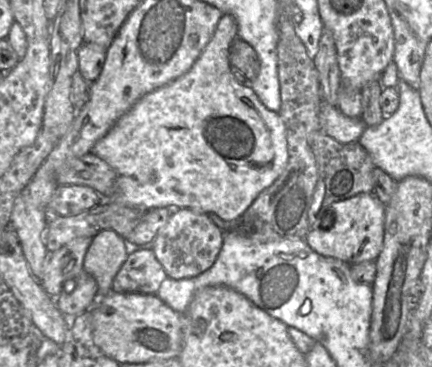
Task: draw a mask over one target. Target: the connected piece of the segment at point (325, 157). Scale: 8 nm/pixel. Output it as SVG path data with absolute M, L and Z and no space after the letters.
M318 130L308 136L308 143L314 153L318 180L308 211L308 222L311 229L319 227L324 218L320 218L322 206L348 199L360 193L372 193L374 188L373 170L376 167L370 154L357 142L340 143Z

